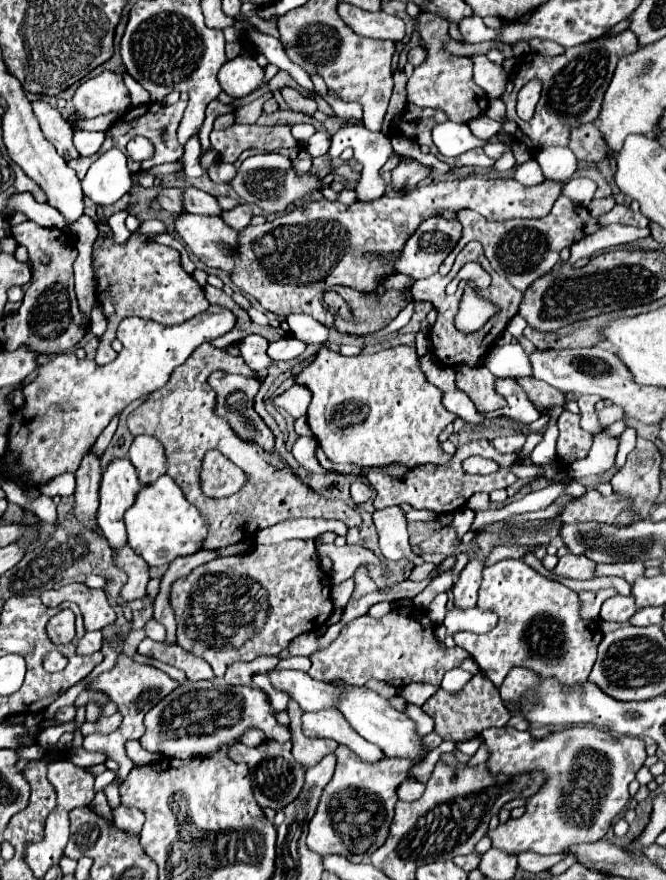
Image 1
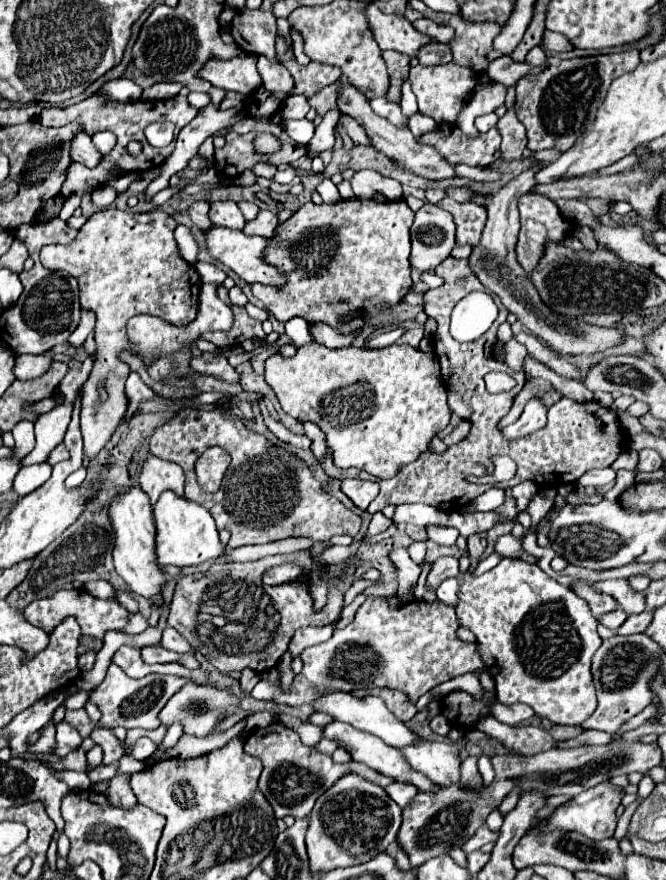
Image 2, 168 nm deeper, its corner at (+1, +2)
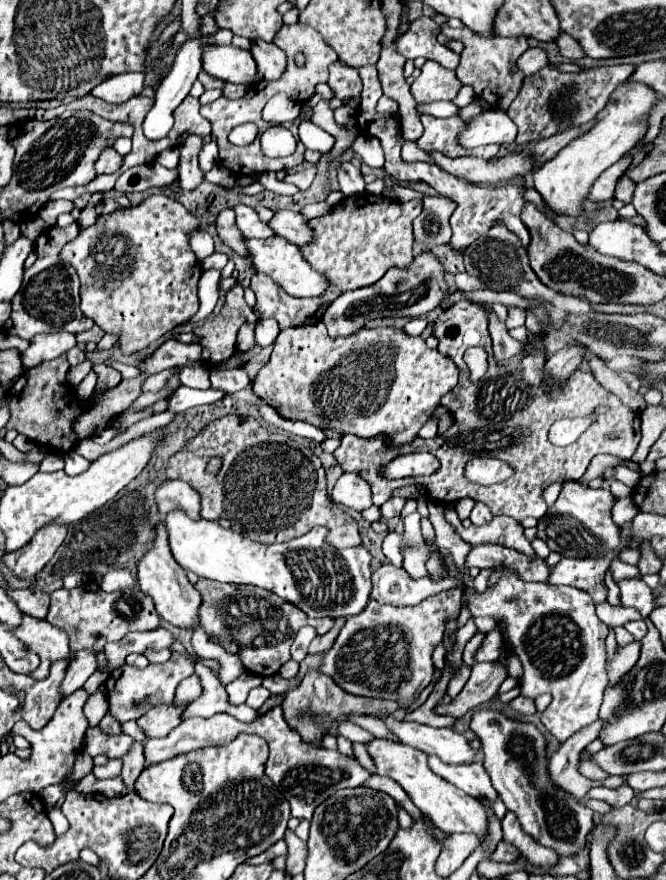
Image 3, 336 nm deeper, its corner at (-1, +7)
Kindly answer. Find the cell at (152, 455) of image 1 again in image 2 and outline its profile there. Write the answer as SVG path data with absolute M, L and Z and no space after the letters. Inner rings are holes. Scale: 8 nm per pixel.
M150 455L142 467L140 489L150 497L152 505L164 491L174 491L178 497L184 497L184 471L176 463Z

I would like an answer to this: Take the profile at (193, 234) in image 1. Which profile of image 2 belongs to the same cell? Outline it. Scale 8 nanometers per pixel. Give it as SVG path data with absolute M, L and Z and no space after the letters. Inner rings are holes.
M212 227L210 231L206 231L206 239L208 239L208 251L212 253L212 257L218 259L220 263L224 263L226 267L230 267L246 283L250 283L250 285L252 283L262 283L262 285L278 287L278 289L286 285L284 273L264 261L264 249L268 245L266 237L252 237L252 235L244 235L240 231L232 231L232 229Z

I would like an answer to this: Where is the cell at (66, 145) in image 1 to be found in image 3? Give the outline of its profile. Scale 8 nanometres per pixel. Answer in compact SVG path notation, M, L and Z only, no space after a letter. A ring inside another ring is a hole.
M104 148L98 160L94 162L94 170L96 174L110 174L110 172L116 172L120 164L122 164L122 156L114 148Z

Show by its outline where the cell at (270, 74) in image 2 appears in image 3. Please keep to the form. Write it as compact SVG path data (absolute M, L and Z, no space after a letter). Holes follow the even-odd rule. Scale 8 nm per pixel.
M254 40L250 52L258 64L260 80L278 80L286 72L286 56L276 44Z

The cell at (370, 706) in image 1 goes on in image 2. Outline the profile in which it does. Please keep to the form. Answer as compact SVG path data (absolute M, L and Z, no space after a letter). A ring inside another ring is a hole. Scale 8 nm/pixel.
M420 739L418 745L404 747L412 769L424 773L438 785L454 785L460 781L460 753L454 743L436 743L428 739Z

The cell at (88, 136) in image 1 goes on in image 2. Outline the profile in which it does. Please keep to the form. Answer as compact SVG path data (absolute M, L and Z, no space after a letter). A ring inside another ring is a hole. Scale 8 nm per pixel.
M96 133L96 135L92 135L92 141L94 141L94 145L98 145L100 153L104 153L104 155L108 155L116 145L116 137L112 133Z

